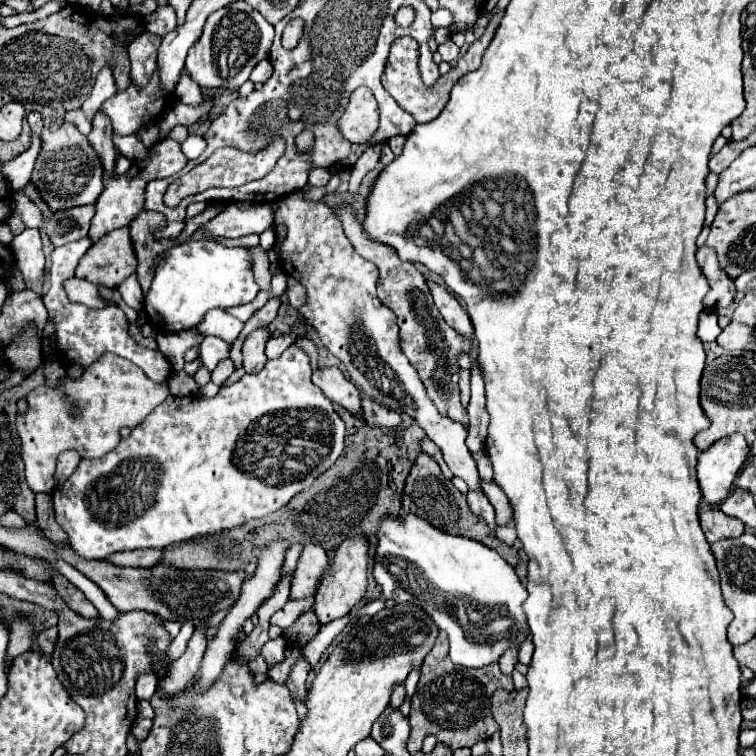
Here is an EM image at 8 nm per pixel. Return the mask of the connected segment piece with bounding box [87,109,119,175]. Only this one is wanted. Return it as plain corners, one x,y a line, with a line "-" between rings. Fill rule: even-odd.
99,109
99,111
95,113
91,125
93,125
93,129
91,129
91,133
87,135
87,139
89,139
89,143
93,145
93,149
97,151
99,159
101,159
107,175
109,175
109,173
113,173
115,159
117,159
117,155
119,155
117,149
115,149
115,145
113,145
113,141
111,141
111,131
113,131
111,121
109,121
109,117
105,117
105,113
101,113
101,109

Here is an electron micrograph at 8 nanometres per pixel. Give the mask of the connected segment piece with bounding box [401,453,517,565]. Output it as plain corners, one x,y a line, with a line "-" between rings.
421,453
421,457
417,457
417,461
413,463
411,467
411,473
405,481
405,489
403,489
405,497
401,499
401,509
405,509
405,515
407,513
415,513
419,517
427,517
437,529
445,531
445,533
451,533
451,535
463,535
463,537
469,537
469,539
475,539
483,545
487,545
489,549
497,551
505,561
509,561
511,565
517,563
517,549
515,547
509,547
505,545
503,541
499,541
495,537
495,531
481,519
477,517
469,505
467,505
467,499
465,499
465,493
457,491
453,487
453,483
449,479
445,479
441,475
441,469
439,465
427,457
425,453

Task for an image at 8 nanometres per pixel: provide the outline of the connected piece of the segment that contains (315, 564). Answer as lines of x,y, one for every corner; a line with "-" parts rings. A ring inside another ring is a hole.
313,543
305,545
291,577
289,599
305,599
313,595
319,587
321,575
327,565
329,565
329,559
321,545
313,545

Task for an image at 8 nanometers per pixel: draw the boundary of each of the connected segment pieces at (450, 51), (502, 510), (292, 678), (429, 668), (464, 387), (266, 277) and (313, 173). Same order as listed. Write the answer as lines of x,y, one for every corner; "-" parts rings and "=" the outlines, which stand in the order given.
448,40
448,42
439,45
437,51
442,56
443,61
450,63
458,58
460,48
451,40
=
483,481
483,493
497,511
497,523
505,523
505,519
511,517
511,503
505,497
503,489
495,481
=
299,657
299,659
295,661
295,665
291,667
289,677
287,677
287,681
285,681
285,685
289,687
289,691
295,693
301,701
303,701
305,695
307,695
307,685
305,685
307,673
309,673
309,663
307,663
305,657
=
439,631
439,637
433,649
429,651
429,657
425,657
421,665
421,679
415,695
411,697
411,713
409,713
411,735
409,735
407,751
411,755
417,753
427,735
435,735
451,749
471,747
481,739
489,739
495,731
499,731
499,725
495,723
489,711
489,697
499,687
511,691
513,689
511,675
501,673
497,663
479,669
467,669
455,665
449,659
447,635
445,631
=
467,369
459,370
459,389
460,400
464,407
466,407
470,400
470,371
=
253,247
253,273
255,281
263,291
271,291
271,271
269,271
269,259
267,253
259,247
=
313,167
309,171
309,185
311,187
325,187
327,181
331,177
331,171
329,169
321,169
321,167

